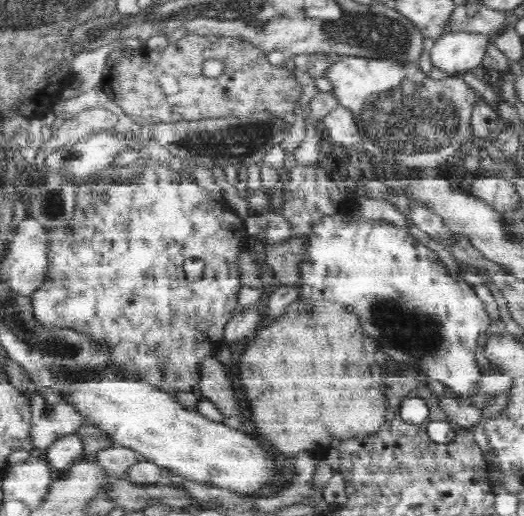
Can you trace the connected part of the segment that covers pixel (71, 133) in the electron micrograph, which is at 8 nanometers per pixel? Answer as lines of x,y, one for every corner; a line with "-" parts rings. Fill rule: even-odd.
87,108
72,119
66,120
54,131
53,138
41,146
41,151
49,155
58,148
73,144
91,136
99,130
114,128
117,115
107,108

